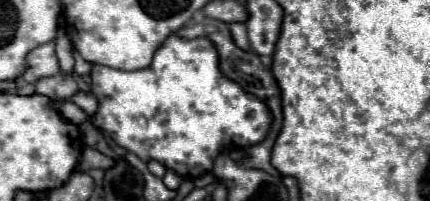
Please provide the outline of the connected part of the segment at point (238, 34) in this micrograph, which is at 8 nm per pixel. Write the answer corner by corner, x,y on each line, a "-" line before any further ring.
233,23
233,25
231,25
231,33
233,33
233,41
235,41
241,49
249,49
247,27
245,27
243,23

